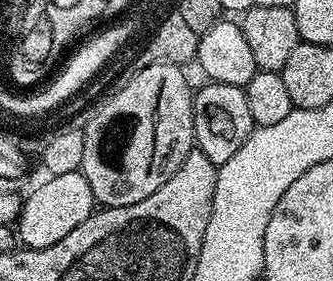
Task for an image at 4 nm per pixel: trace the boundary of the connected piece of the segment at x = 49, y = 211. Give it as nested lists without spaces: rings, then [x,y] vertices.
[[[79,170],[49,176],[45,181],[28,197],[25,196],[21,213],[16,220],[17,236],[21,244],[31,250],[47,248],[48,245],[62,241],[72,229],[76,229],[93,214],[96,207],[91,186]]]

